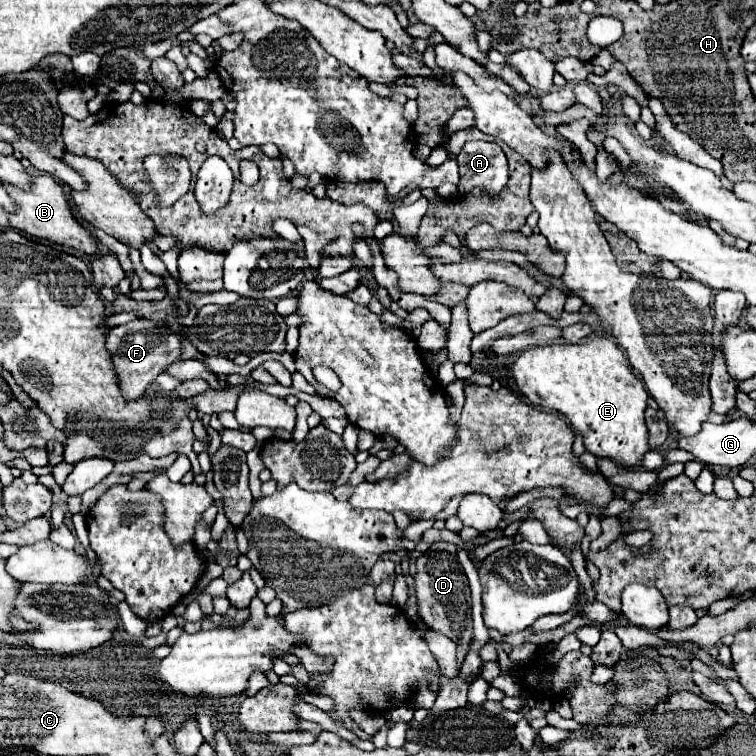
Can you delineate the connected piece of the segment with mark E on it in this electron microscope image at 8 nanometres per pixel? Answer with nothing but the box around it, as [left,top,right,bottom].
[511,334,649,466]

